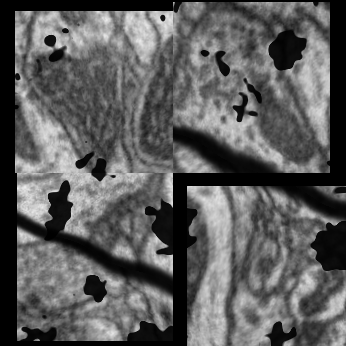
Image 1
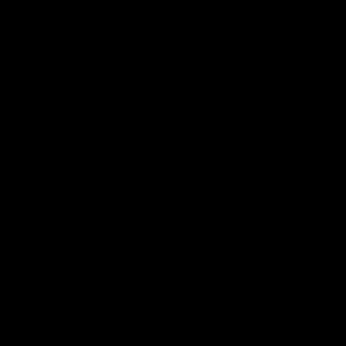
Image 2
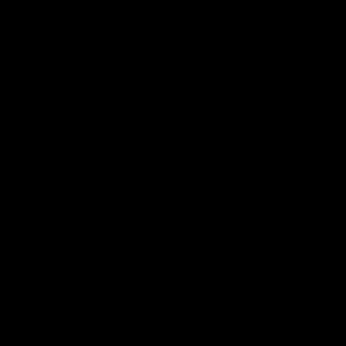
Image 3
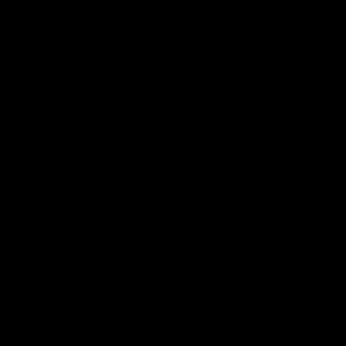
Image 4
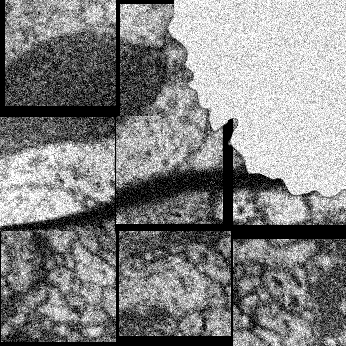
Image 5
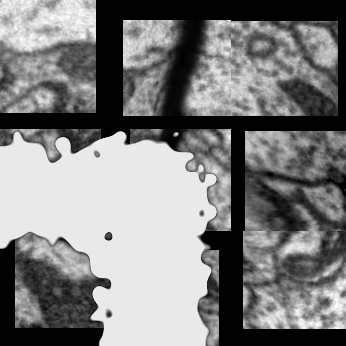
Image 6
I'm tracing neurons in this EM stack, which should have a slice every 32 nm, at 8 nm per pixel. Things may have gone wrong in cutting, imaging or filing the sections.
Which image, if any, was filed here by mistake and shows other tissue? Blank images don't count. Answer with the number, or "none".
5

